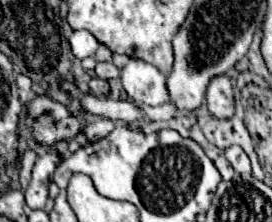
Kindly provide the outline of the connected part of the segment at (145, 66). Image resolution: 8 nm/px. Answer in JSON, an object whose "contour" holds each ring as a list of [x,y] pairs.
{"contour":[[[131,58],[121,70],[121,84],[137,106],[159,106],[169,102],[165,76],[149,62]]]}

